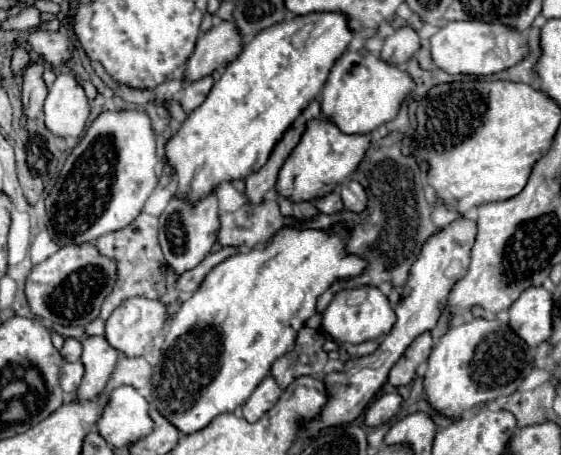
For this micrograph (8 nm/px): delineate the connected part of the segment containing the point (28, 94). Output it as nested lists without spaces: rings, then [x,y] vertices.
[[[33,61],[23,71],[23,111],[27,117],[41,117],[47,97],[47,85],[43,81],[43,63]]]

